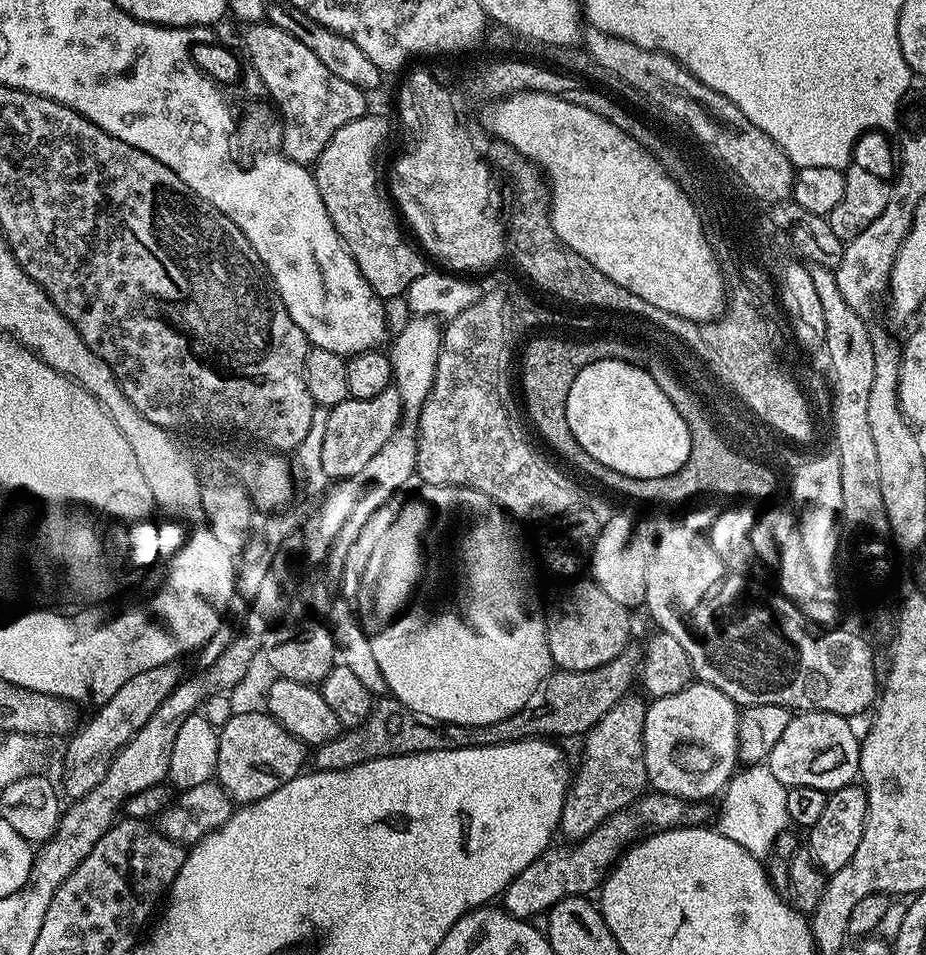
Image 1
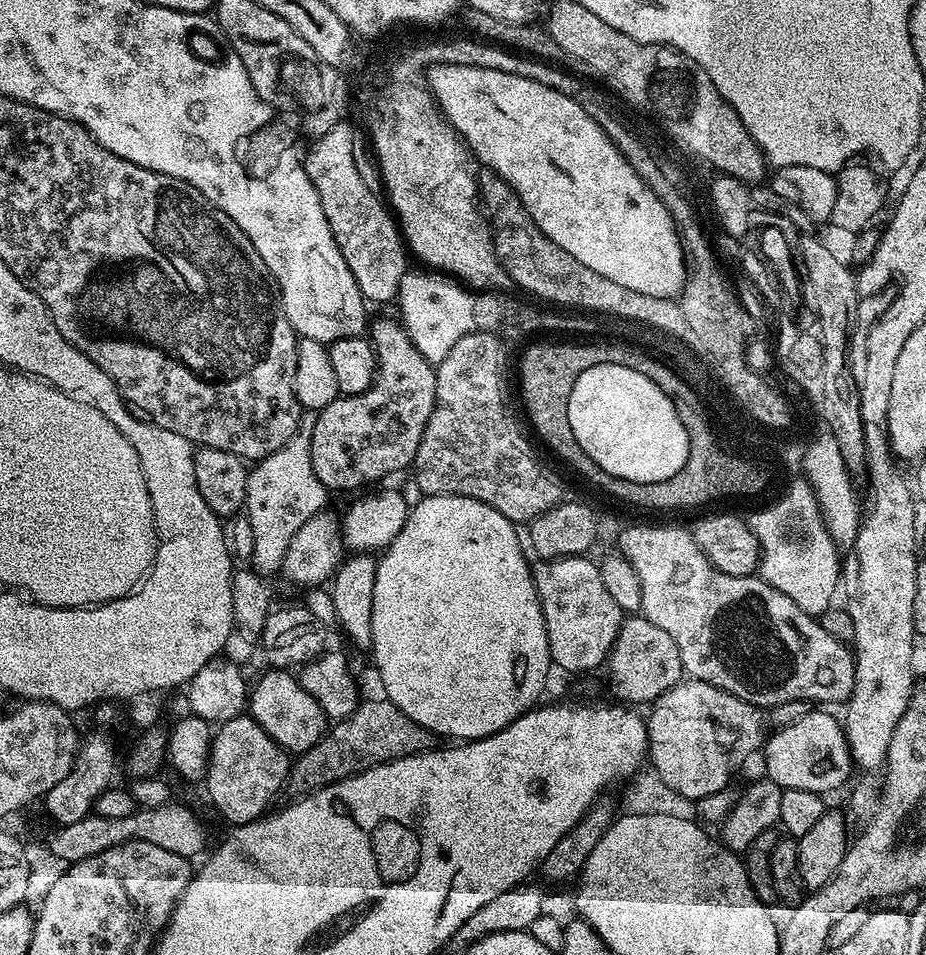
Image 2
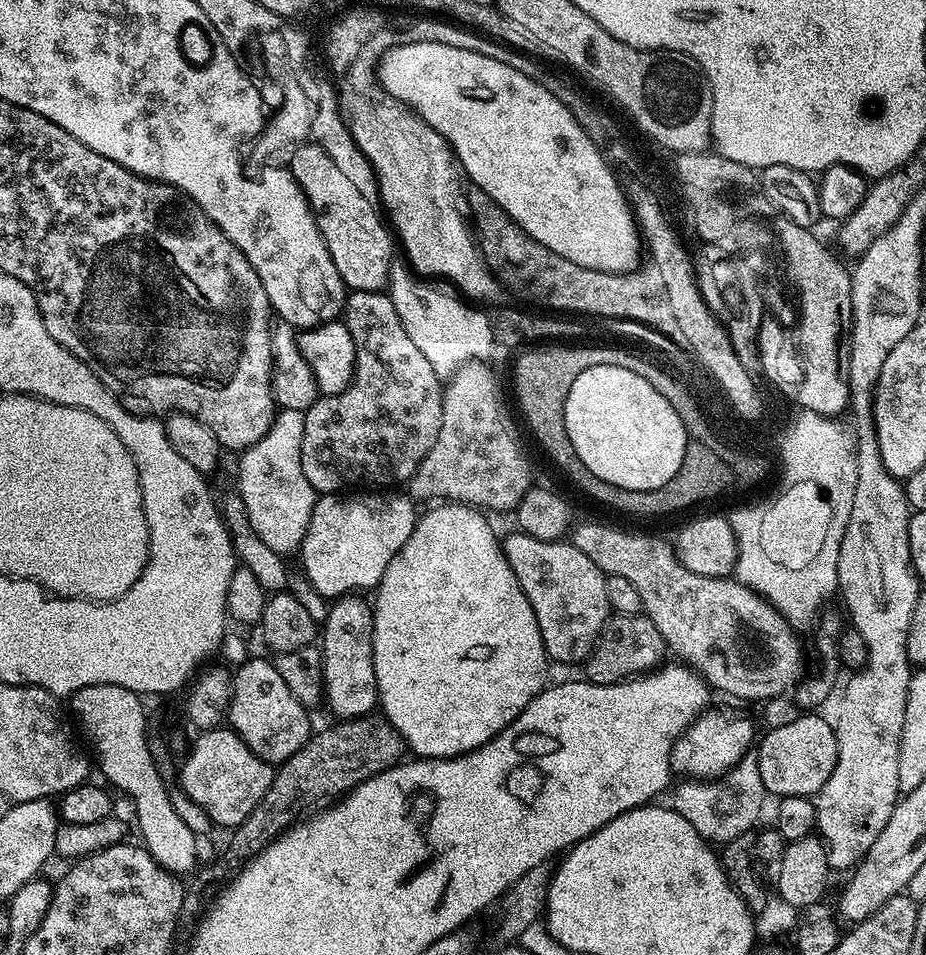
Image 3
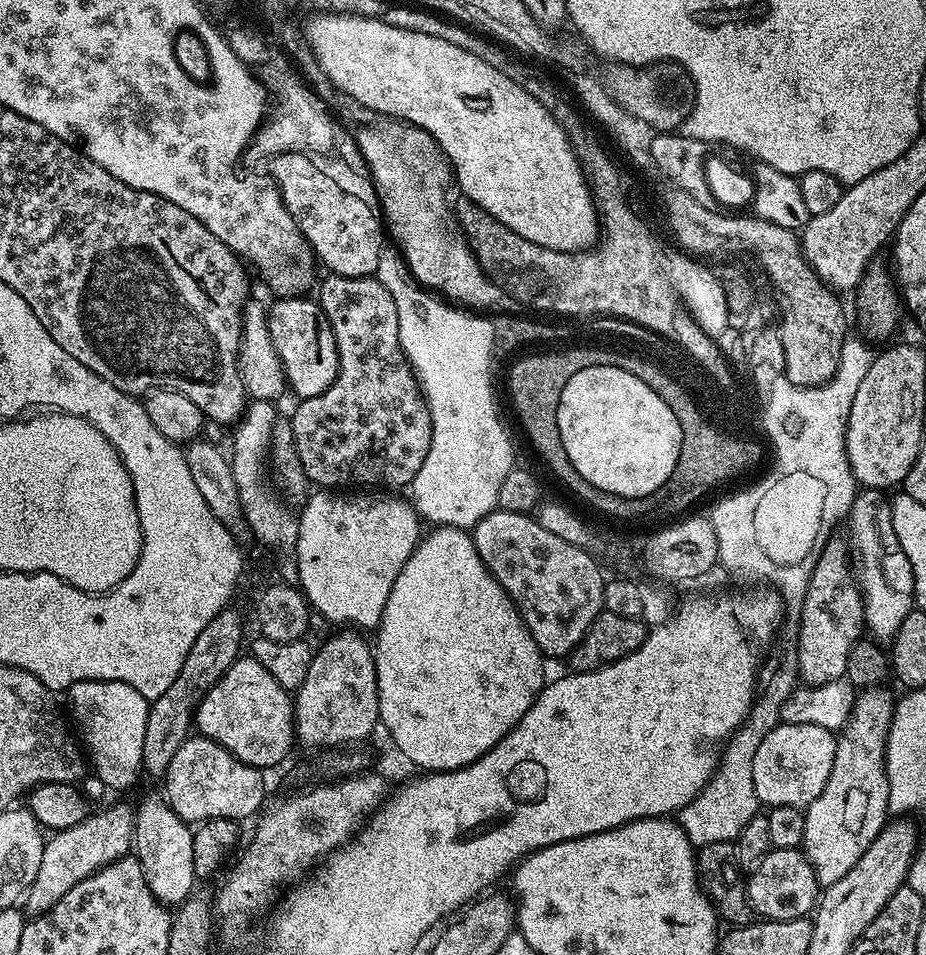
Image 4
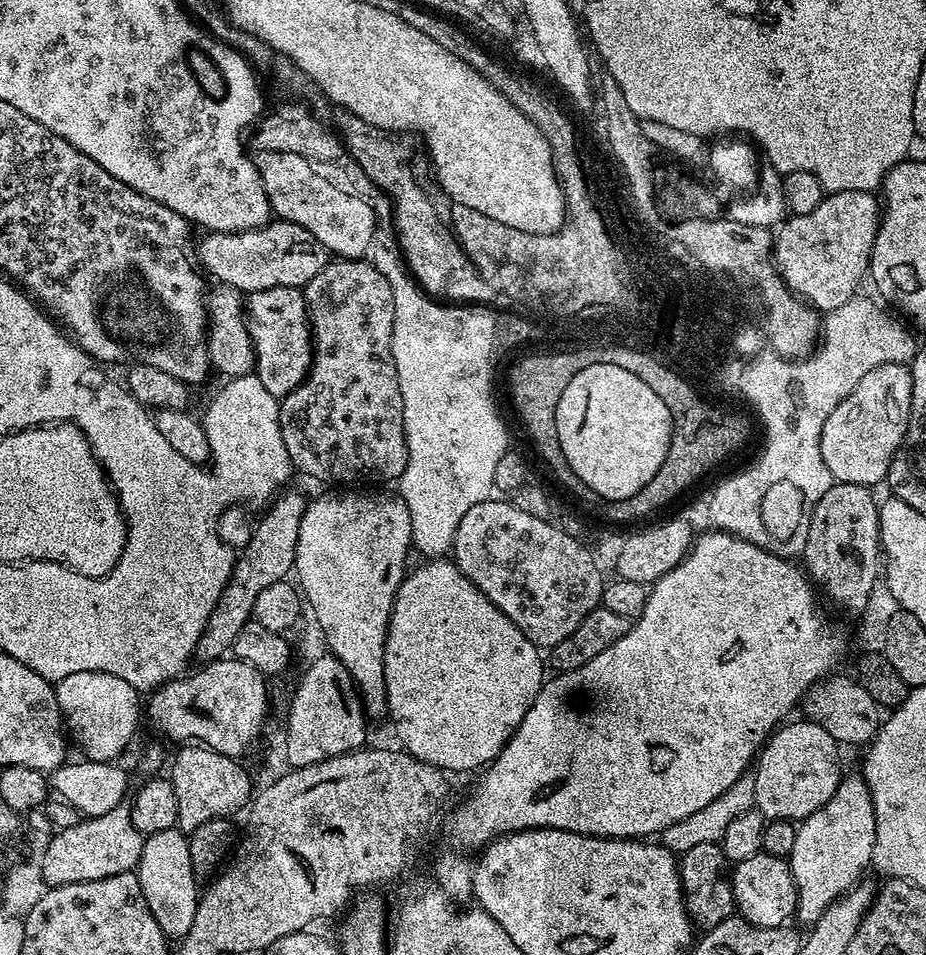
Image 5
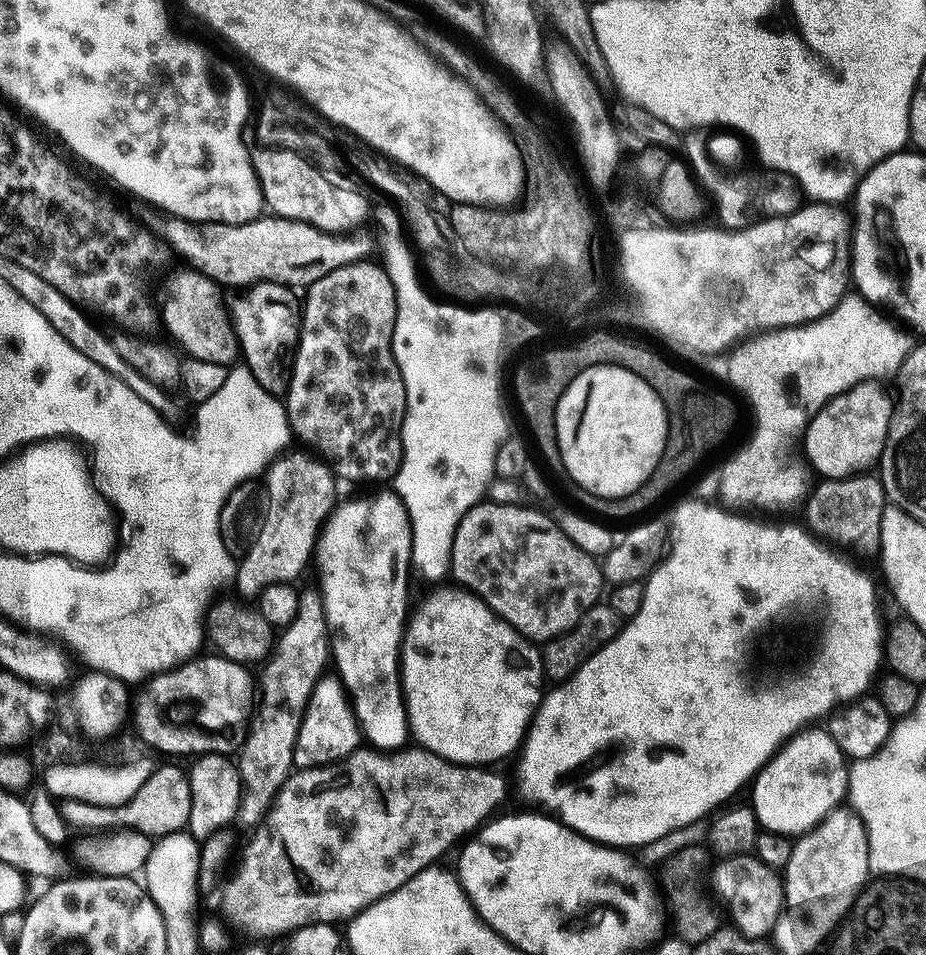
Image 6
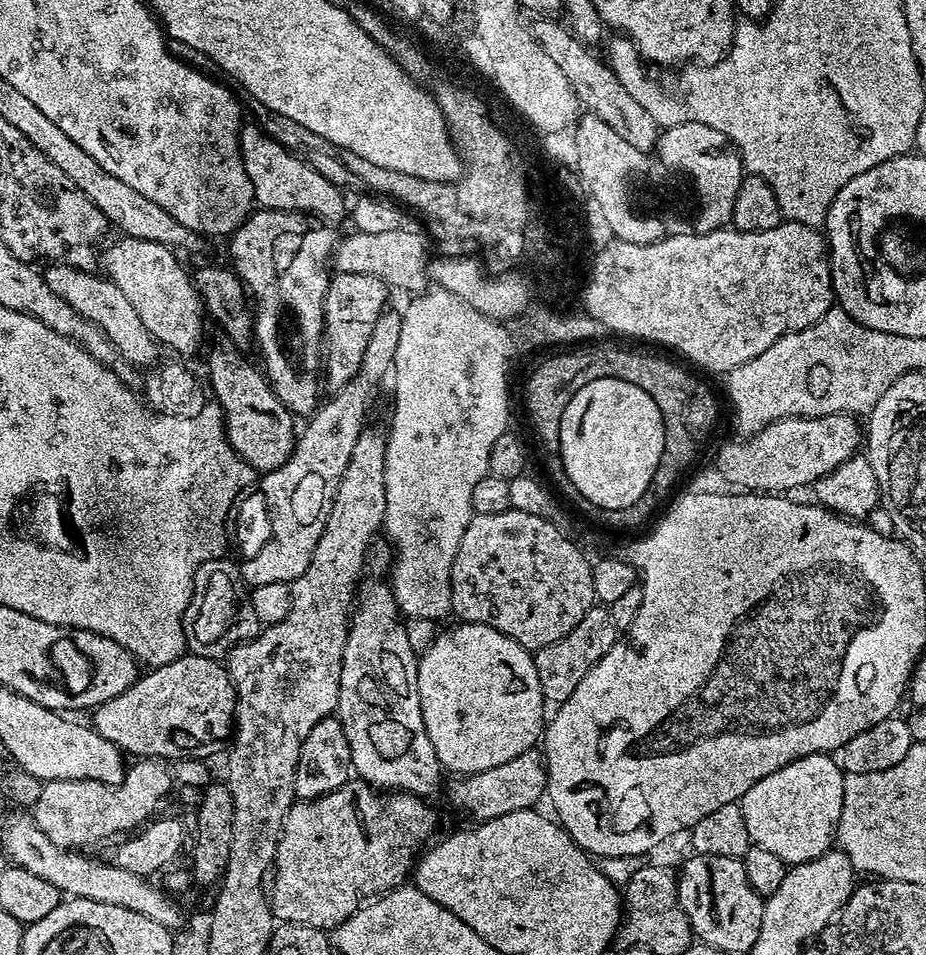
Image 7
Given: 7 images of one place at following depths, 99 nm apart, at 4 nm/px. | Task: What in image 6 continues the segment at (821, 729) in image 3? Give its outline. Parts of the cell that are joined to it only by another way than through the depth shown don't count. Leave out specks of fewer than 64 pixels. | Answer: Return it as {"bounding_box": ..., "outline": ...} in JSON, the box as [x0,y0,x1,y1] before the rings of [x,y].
{"bounding_box":[750,730,850,838],"outline":[[[801,730],[797,732],[756,773],[751,781],[752,801],[750,801],[750,807],[756,814],[756,822],[765,832],[777,832],[789,838],[799,838],[804,833],[812,831],[835,808],[839,808],[845,803],[848,795],[848,769],[850,767],[849,761],[846,759],[846,753],[838,746],[838,742],[834,742],[834,738],[828,730],[812,731]]]}

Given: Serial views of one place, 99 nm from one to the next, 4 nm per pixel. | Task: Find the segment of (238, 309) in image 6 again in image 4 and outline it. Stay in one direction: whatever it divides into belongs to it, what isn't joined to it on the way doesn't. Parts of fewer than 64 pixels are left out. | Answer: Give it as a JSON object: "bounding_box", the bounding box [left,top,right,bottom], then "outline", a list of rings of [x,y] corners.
{"bounding_box":[268,295,338,400],"outline":[[[303,295],[286,296],[277,299],[275,301],[277,304],[268,308],[268,329],[272,345],[280,359],[287,387],[300,400],[314,398],[318,394],[322,394],[332,385],[338,374],[338,346],[334,338],[334,330],[330,330],[330,322],[324,311],[320,309],[319,303],[315,299],[304,299],[308,298]]]}

